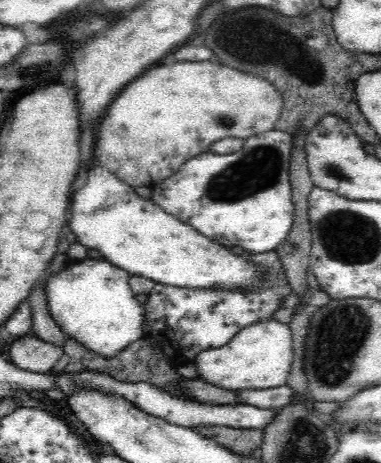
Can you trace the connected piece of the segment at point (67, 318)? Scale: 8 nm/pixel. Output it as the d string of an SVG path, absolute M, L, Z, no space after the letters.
M81 260L69 262L55 276L43 276L45 298L51 318L59 324L59 328L69 334L75 342L89 348L89 352L101 358L115 358L123 352L125 346L143 338L143 304L139 304L129 286L129 272L123 268L115 268L105 260Z

